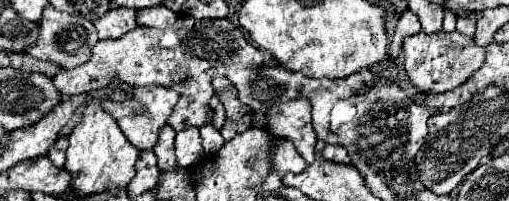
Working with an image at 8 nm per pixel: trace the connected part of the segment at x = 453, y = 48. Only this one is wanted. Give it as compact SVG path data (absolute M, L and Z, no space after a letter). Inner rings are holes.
M420 30L418 34L404 38L402 52L404 52L406 76L422 94L450 92L462 86L484 64L480 48L474 44L474 40L458 32L452 32L452 34L440 32L438 36L426 36L426 32Z

